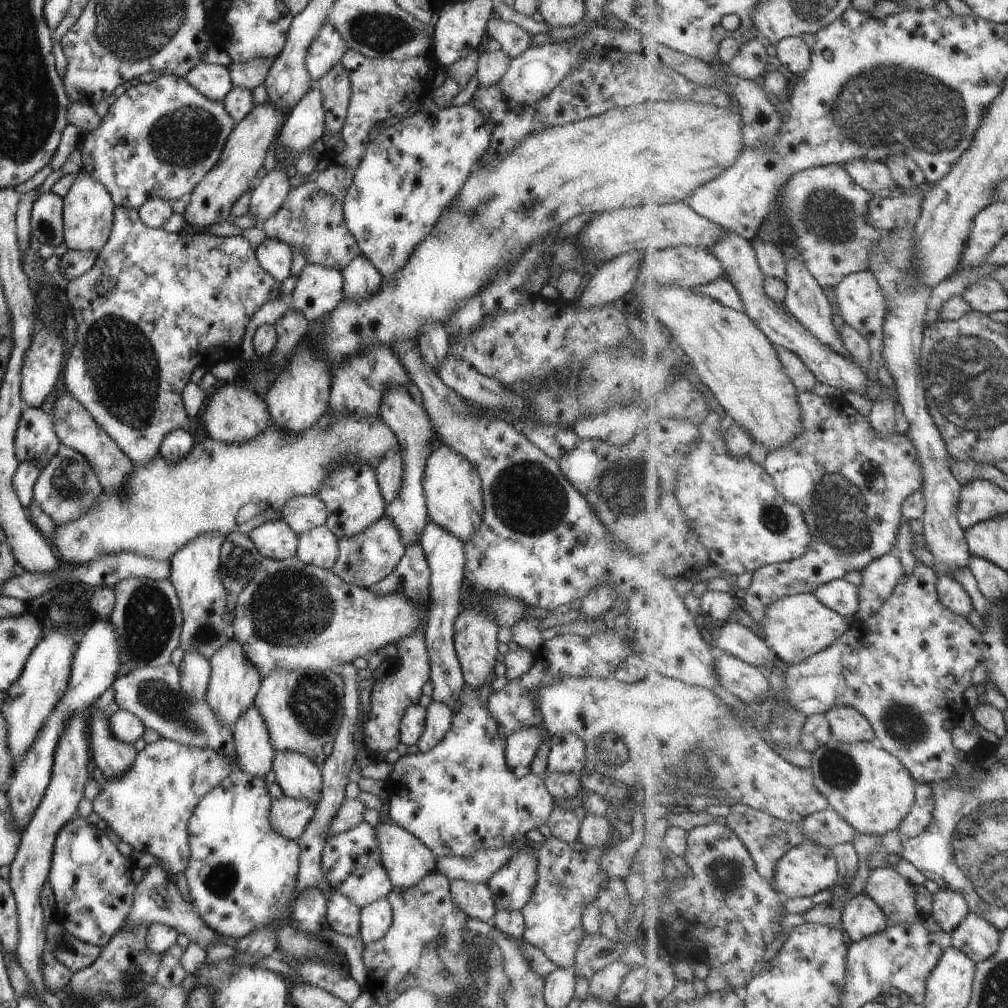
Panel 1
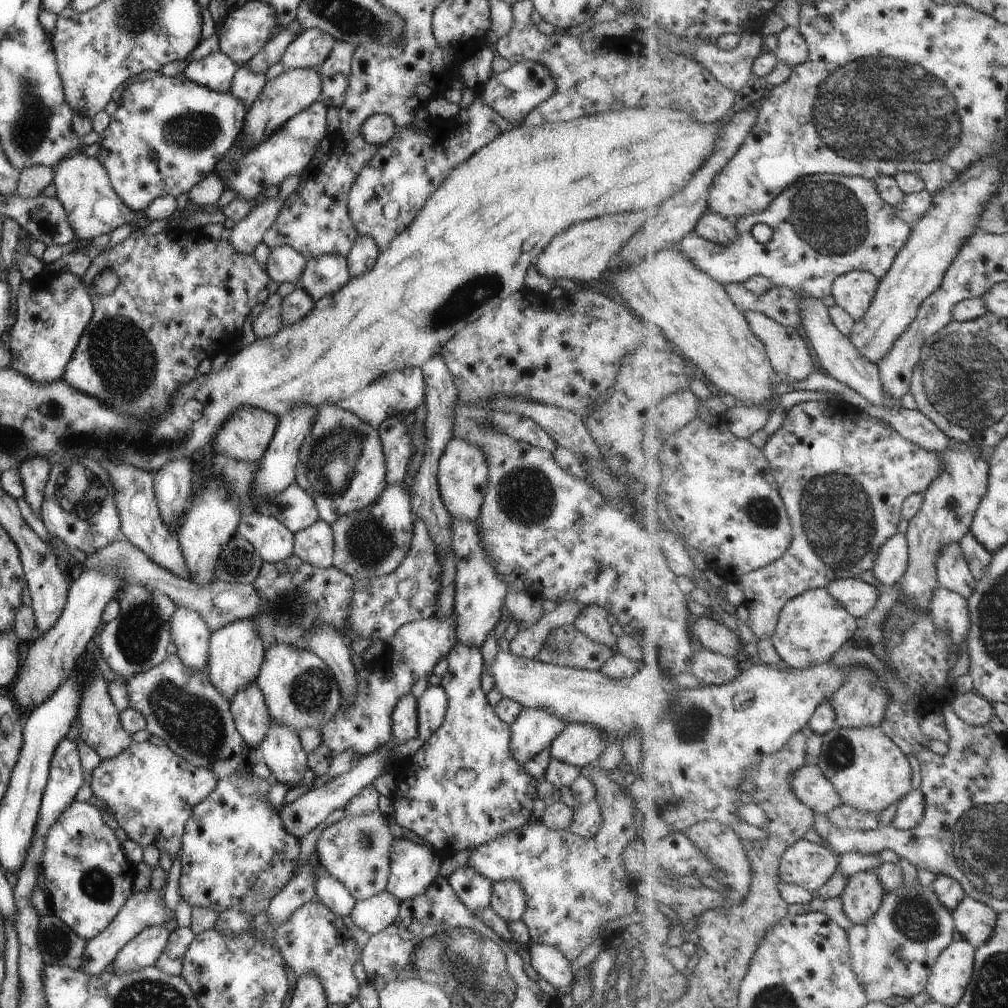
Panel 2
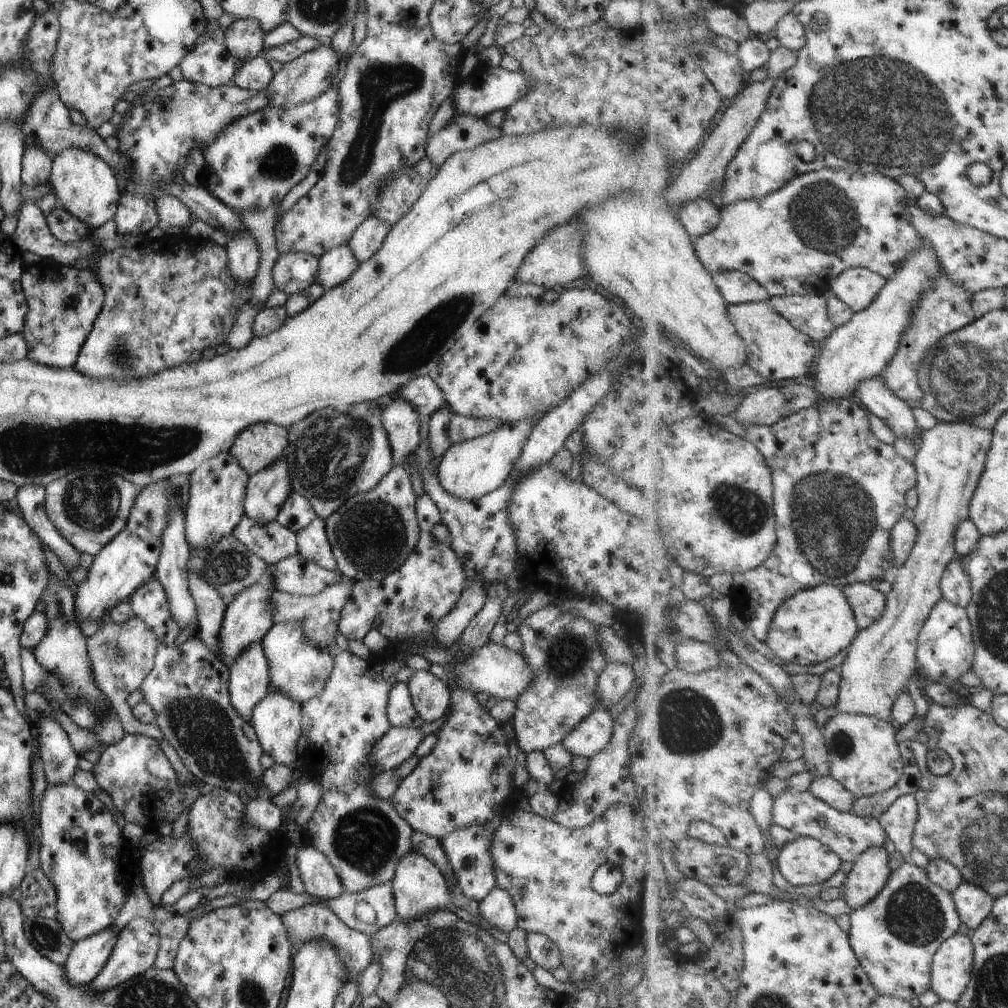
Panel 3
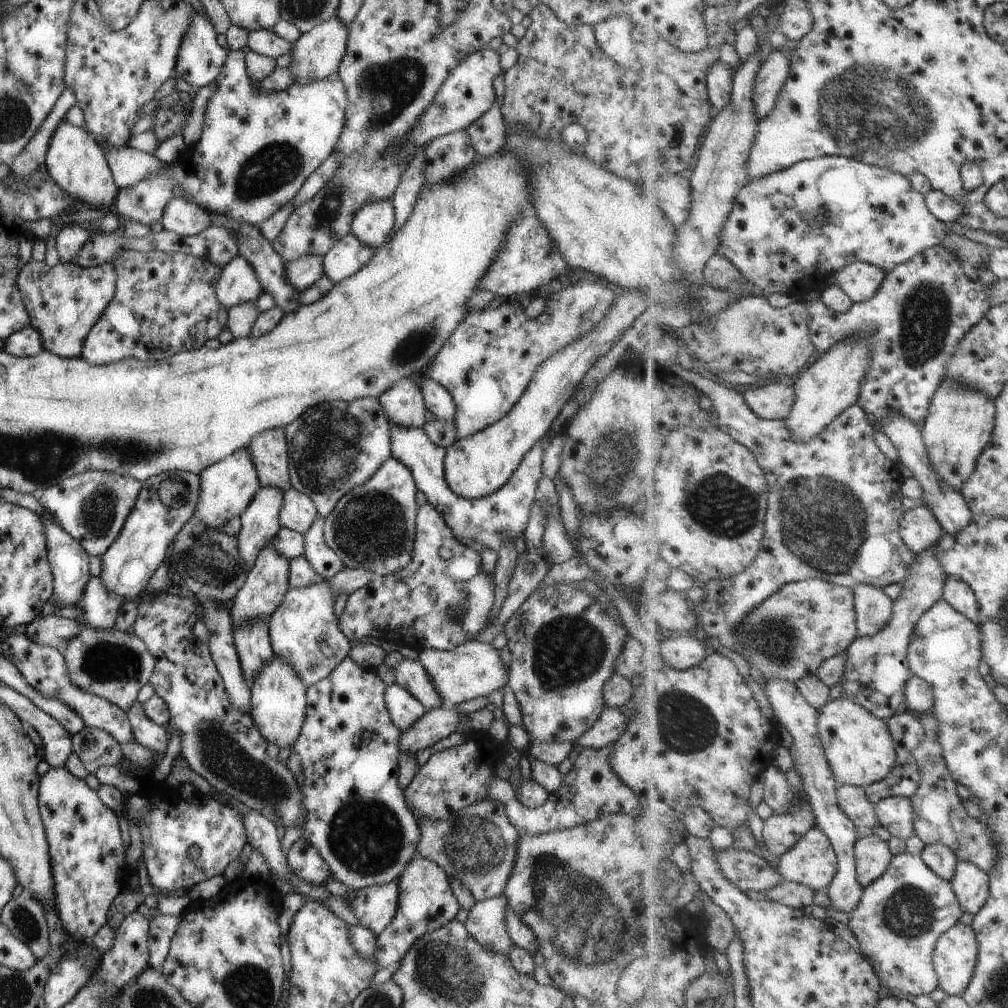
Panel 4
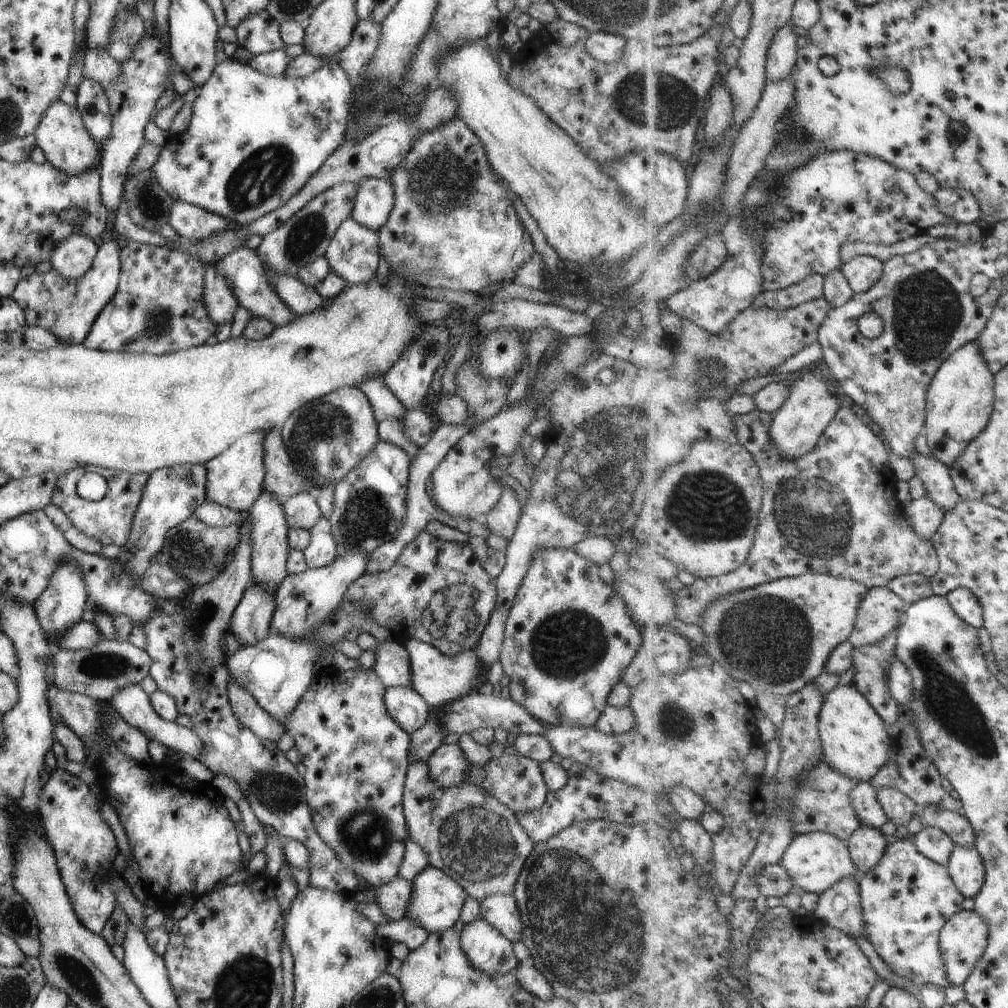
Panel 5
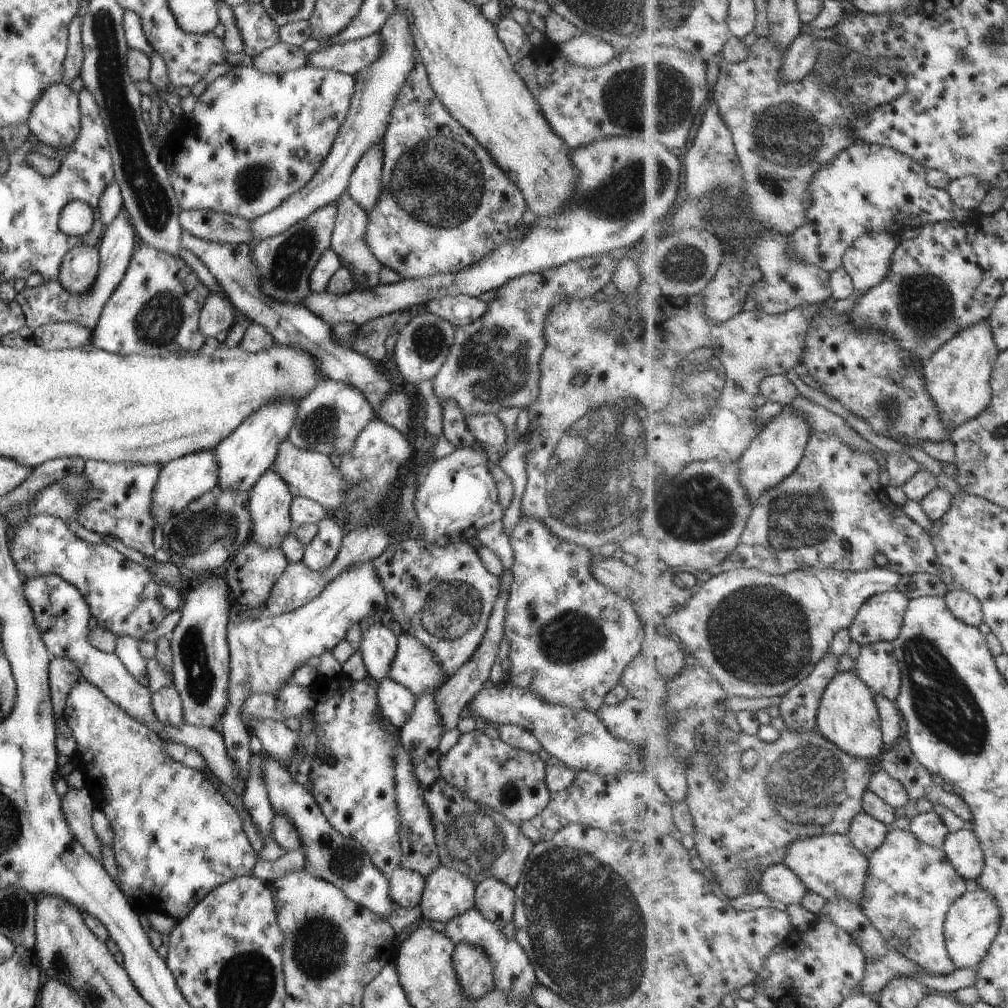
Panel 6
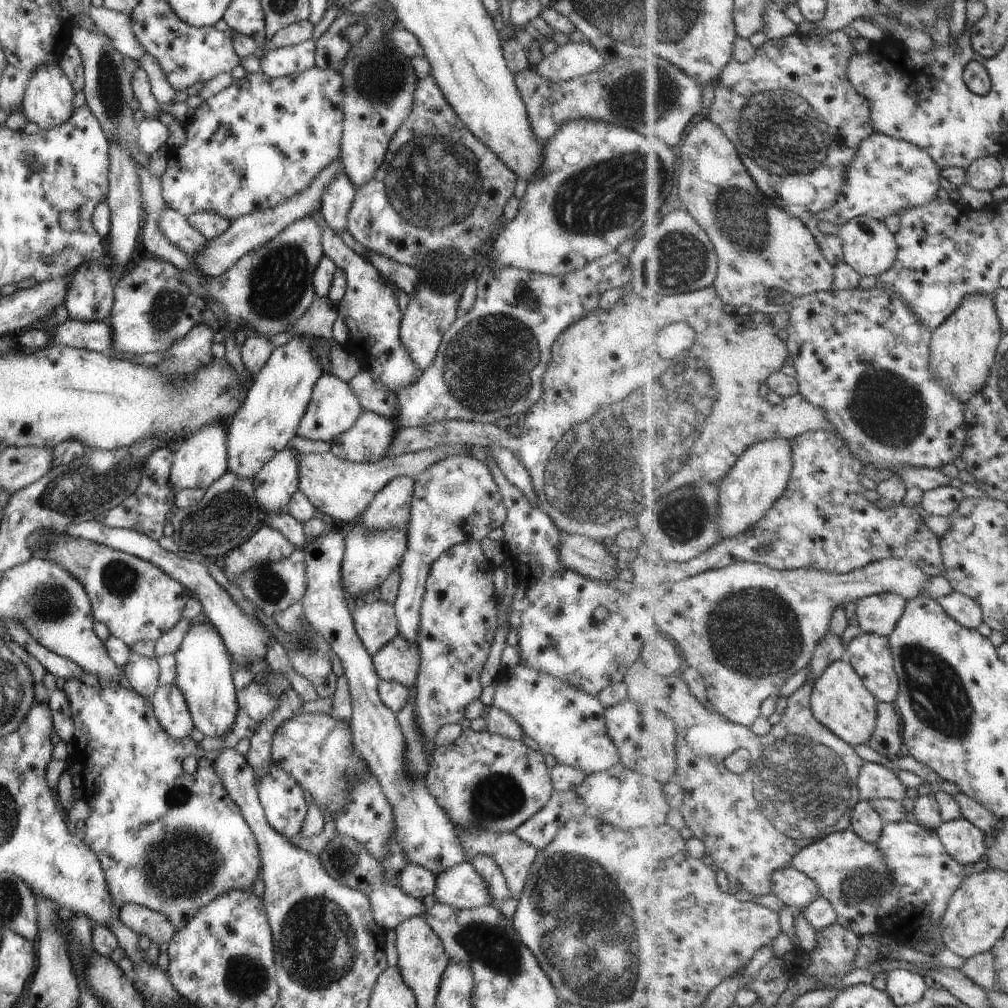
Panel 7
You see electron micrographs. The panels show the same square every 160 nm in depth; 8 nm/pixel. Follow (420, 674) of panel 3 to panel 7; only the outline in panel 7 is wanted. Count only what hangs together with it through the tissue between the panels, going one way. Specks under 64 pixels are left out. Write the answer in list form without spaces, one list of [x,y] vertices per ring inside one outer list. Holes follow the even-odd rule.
[[[376,597],[356,605],[350,614],[355,632],[370,657],[397,635],[394,608]]]

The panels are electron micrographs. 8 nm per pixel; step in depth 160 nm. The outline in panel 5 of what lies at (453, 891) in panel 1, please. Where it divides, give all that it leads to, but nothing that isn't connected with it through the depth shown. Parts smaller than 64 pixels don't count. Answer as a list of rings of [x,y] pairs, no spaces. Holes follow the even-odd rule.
[[[409,761],[403,783],[402,811],[408,836],[426,854],[427,862],[452,878],[467,895],[478,901],[487,895],[511,894],[520,868],[531,852],[534,842],[519,826],[517,815],[479,785],[463,783],[447,788],[437,788],[428,777],[426,762]]]

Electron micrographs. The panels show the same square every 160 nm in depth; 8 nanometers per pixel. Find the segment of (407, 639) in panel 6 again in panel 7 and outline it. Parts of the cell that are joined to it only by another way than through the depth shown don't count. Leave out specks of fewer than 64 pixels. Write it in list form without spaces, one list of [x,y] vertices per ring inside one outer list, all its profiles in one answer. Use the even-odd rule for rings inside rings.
[[[395,635],[371,657],[373,668],[380,679],[395,681],[407,688],[416,681],[420,663],[415,643]]]

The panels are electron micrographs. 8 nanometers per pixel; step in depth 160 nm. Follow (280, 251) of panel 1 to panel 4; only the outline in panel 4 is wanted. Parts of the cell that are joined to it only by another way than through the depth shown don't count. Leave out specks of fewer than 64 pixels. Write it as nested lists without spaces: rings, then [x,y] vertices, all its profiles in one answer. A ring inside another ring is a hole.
[[[305,255],[284,264],[287,282],[301,293],[309,288],[323,275],[322,258],[315,255]]]

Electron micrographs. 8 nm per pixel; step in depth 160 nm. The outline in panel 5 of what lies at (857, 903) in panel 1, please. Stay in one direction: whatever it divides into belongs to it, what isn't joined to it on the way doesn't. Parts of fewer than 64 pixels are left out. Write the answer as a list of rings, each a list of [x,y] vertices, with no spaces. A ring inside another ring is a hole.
[[[865,826],[856,830],[847,843],[861,875],[869,873],[881,862],[889,846],[880,829]]]

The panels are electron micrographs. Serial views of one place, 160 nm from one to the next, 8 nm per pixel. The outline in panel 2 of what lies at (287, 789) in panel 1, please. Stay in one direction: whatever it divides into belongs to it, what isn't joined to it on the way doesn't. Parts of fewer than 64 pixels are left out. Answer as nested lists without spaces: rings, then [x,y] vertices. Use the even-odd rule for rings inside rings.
[[[270,722],[269,728],[255,748],[260,754],[261,762],[282,784],[295,784],[301,780],[307,770],[307,755],[301,748],[297,732],[289,726]]]

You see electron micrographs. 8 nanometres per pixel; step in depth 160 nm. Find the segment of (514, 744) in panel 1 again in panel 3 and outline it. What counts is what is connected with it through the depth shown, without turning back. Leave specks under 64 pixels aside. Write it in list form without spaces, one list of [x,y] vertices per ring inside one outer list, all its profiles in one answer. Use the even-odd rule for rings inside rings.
[[[546,603],[531,612],[517,626],[515,634],[521,643],[519,654],[533,678],[517,696],[510,722],[520,751],[525,754],[543,752],[561,742],[591,710],[596,709],[597,678],[606,664],[605,658],[597,640],[597,625],[569,611],[563,612],[553,604]]]

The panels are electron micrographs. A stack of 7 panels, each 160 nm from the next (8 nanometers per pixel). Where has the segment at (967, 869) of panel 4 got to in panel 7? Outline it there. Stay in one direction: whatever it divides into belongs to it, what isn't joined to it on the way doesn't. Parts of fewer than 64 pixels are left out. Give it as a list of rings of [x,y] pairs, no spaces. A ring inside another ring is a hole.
[[[965,817],[943,824],[936,830],[947,852],[963,866],[977,864],[986,854],[987,834]]]

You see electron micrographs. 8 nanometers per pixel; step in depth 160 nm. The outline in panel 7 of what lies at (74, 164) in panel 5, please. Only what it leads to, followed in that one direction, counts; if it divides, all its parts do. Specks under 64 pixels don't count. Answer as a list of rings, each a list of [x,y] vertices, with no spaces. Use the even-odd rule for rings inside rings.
[[[56,62],[39,65],[27,81],[19,110],[27,121],[34,122],[39,129],[48,131],[64,123],[71,116],[74,110],[71,105],[74,93],[71,82]]]

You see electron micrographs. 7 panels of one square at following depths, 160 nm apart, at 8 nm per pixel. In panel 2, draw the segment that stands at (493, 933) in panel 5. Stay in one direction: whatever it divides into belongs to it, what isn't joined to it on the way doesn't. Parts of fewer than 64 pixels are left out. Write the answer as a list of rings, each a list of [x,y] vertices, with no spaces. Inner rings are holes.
[[[507,879],[492,882],[489,907],[505,923],[521,919],[527,910],[525,902],[525,894],[517,882]]]

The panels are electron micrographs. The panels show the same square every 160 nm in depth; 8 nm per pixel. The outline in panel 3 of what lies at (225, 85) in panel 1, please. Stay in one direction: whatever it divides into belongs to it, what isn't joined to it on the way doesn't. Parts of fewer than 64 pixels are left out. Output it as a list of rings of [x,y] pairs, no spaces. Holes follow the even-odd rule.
[[[202,36],[194,47],[183,56],[178,65],[186,82],[215,88],[230,84],[238,64],[227,53],[224,45]]]

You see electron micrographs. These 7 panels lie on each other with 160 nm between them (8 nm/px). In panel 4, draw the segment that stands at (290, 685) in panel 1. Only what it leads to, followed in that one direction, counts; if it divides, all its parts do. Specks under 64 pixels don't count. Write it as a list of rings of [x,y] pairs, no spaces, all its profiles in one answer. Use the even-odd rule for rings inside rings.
[[[322,579],[309,586],[287,588],[281,604],[273,610],[268,619],[268,630],[273,654],[297,672],[298,679],[305,687],[325,678],[333,671],[349,652],[349,640],[337,625],[337,616],[333,613],[335,590],[329,588],[329,579]]]

